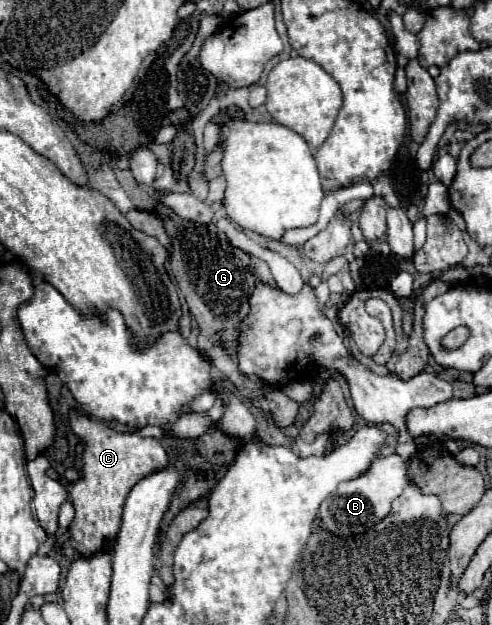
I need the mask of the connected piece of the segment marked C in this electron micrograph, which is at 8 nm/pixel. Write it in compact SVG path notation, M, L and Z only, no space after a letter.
M71 411L69 425L73 433L85 443L81 479L71 483L69 487L69 499L75 507L75 517L69 525L69 537L73 549L89 557L101 551L107 541L113 541L117 537L123 503L131 487L155 469L167 467L169 457L157 439L115 431L109 425L97 419L89 419L89 415L79 411Z

